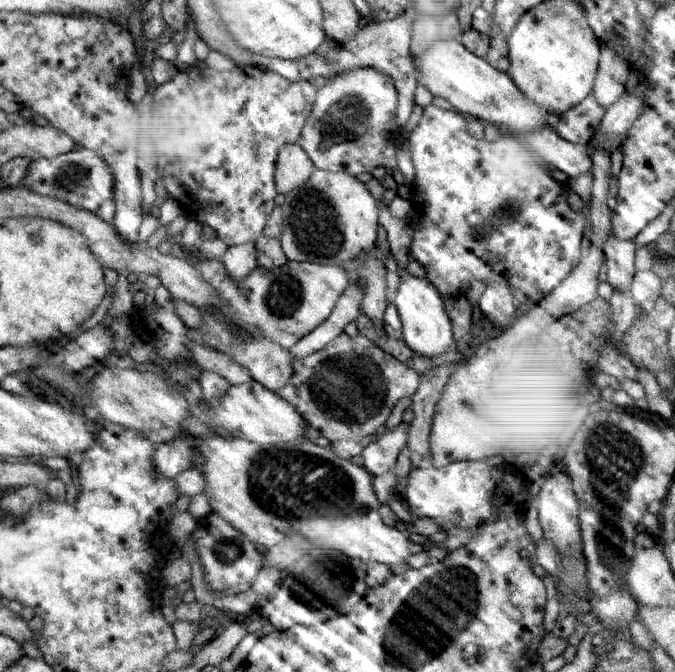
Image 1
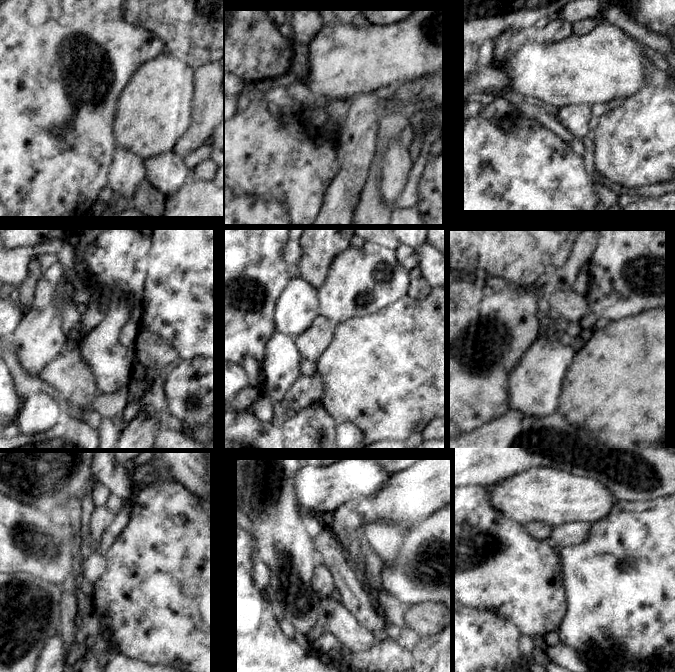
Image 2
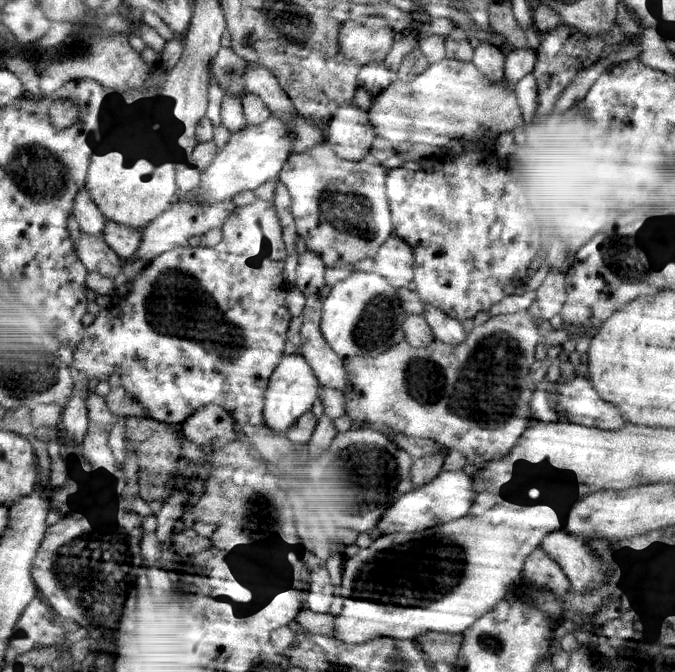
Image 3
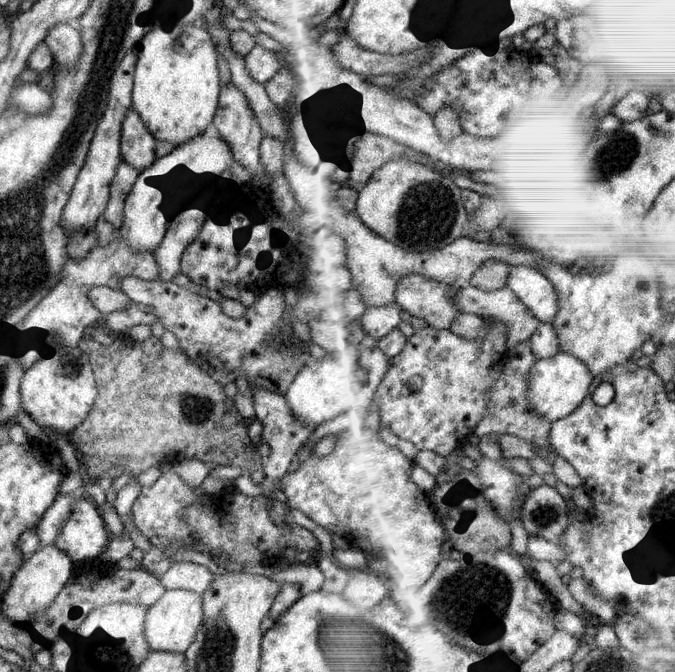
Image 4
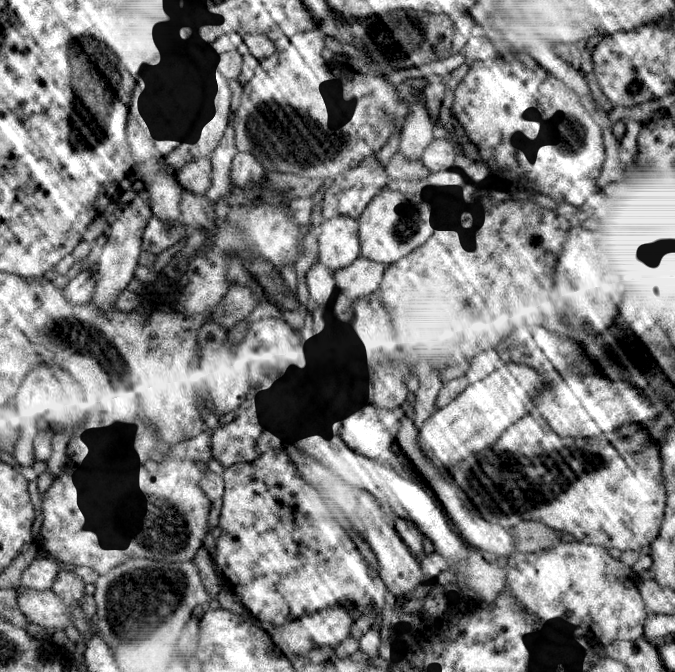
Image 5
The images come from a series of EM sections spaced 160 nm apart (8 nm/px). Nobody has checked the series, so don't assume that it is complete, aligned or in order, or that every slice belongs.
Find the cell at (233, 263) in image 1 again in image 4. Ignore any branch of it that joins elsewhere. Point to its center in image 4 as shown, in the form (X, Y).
(536, 291)

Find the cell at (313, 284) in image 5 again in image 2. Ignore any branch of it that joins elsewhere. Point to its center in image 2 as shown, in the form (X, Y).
(281, 370)

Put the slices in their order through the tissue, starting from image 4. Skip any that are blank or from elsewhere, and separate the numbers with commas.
4, 1, 3, 2, 5

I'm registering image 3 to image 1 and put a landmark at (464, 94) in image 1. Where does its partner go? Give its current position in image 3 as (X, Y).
(222, 194)

